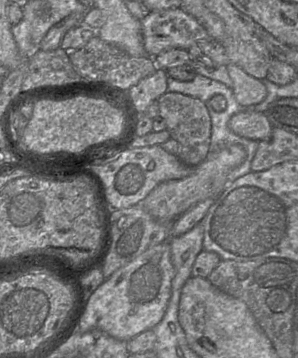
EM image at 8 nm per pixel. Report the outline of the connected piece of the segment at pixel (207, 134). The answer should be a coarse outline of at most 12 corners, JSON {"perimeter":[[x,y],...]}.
{"perimeter":[[166,92],[144,112],[162,118],[196,167],[207,156],[211,119],[201,100]]}

